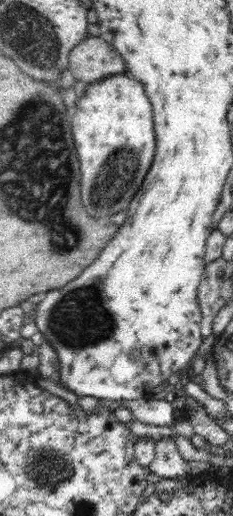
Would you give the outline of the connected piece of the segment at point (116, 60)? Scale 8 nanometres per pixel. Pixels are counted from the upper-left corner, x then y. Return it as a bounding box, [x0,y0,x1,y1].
[67,36,127,86]

